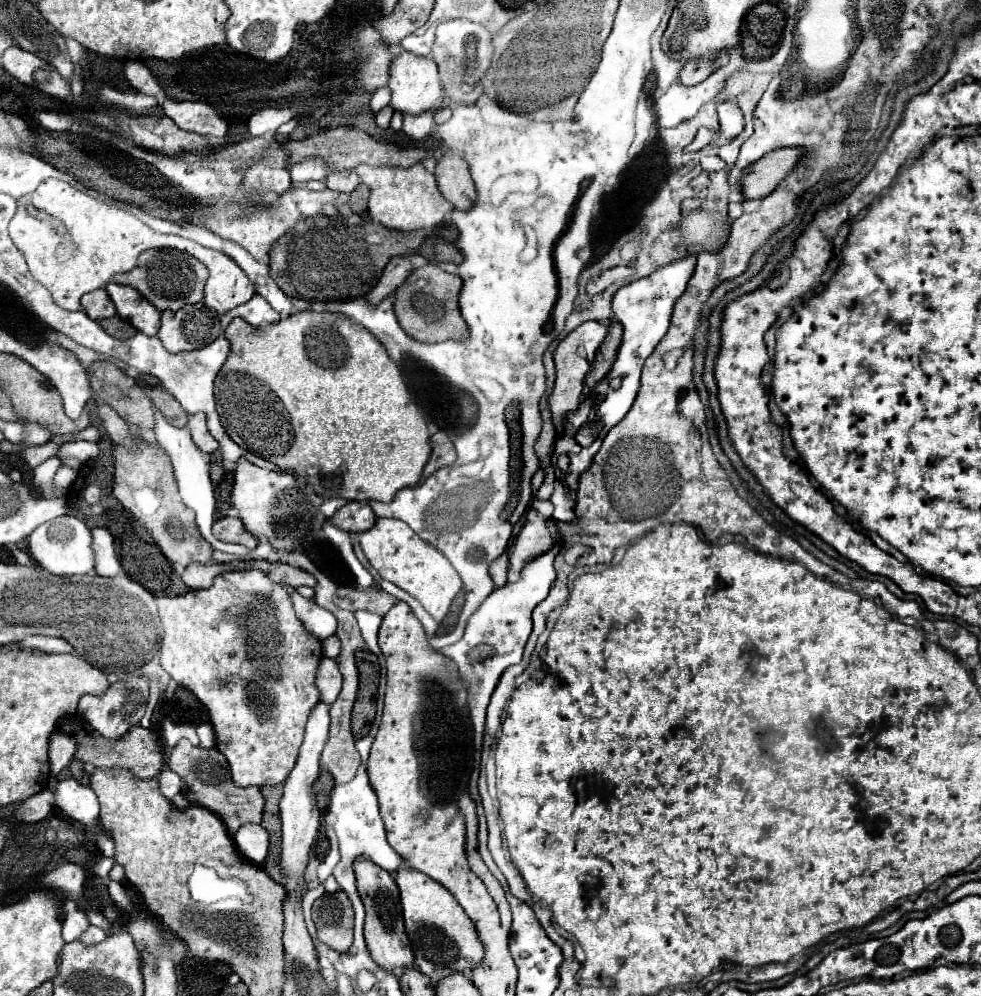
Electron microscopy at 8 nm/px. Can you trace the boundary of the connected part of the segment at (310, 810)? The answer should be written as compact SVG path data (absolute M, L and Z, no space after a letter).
M319 702L313 712L309 714L307 720L307 730L305 730L305 740L301 744L299 750L299 758L295 762L295 768L291 770L291 774L287 776L285 784L283 784L283 798L279 802L279 810L281 810L281 822L283 822L283 844L281 844L281 870L283 874L289 878L287 888L289 890L303 890L303 872L307 866L307 860L311 856L311 848L319 830L319 808L315 802L315 794L313 794L313 782L319 776L319 758L327 740L327 732L329 732L329 706Z

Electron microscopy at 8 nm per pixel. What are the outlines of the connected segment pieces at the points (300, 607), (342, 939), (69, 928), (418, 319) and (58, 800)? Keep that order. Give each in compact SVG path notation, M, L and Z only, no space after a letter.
M295 590L291 592L291 602L293 602L293 608L295 608L295 614L297 618L303 622L305 630L313 636L313 638L319 638L319 640L325 640L329 636L335 634L337 630L337 620L331 612L327 612L325 608L317 606L313 600L307 600L303 598L301 594L297 594Z
M343 890L323 894L313 904L317 938L337 952L347 952L353 942L353 908Z
M75 902L65 904L65 920L63 920L63 938L65 942L79 940L81 934L89 928L89 920L85 918L85 912L77 908Z
M433 262L413 270L411 276L395 292L393 310L403 330L411 338L421 340L421 342L441 342L449 338L465 338L467 324L463 322L459 308L457 308L457 296L459 296L461 284L463 280L459 276L441 270Z
M53 777L50 782L55 783L55 805L71 818L93 826L99 816L99 802L90 787L83 786L75 779L57 780Z

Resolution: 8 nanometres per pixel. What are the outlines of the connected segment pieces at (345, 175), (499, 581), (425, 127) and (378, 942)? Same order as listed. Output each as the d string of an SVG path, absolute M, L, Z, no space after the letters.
M341 170L341 172L331 172L327 176L327 188L335 192L353 192L359 186L359 176L351 170Z
M499 558L493 566L489 566L489 576L495 580L495 586L503 586L507 582L507 558Z
M407 114L403 116L403 132L413 140L423 140L433 128L433 116L431 114Z
M357 858L357 862L353 862L353 870L357 878L357 892L361 894L361 900L367 912L365 916L367 948L379 966L399 976L407 966L413 966L413 950L409 946L409 938L403 926L403 912L399 904L397 884L387 870L383 870L375 862L369 862L367 858Z

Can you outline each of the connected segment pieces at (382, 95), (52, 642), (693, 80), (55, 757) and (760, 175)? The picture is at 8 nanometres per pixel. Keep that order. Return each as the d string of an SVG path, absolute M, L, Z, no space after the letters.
M387 86L379 88L379 90L373 94L373 98L371 98L371 112L377 114L381 108L389 106L389 102L391 102L391 90L389 90Z
M29 636L19 642L21 648L29 650L41 650L41 652L51 652L51 654L75 654L73 646L67 644L63 638L53 638L53 636Z
M697 58L697 62L685 62L679 82L685 86L695 86L713 72L713 66L715 66L715 62L701 62L701 58Z
M53 732L51 744L49 744L49 760L51 760L51 774L59 774L74 758L77 743L73 738Z
M781 148L765 154L757 162L749 164L741 176L741 194L745 200L765 198L785 178L789 170L801 158L799 148Z

